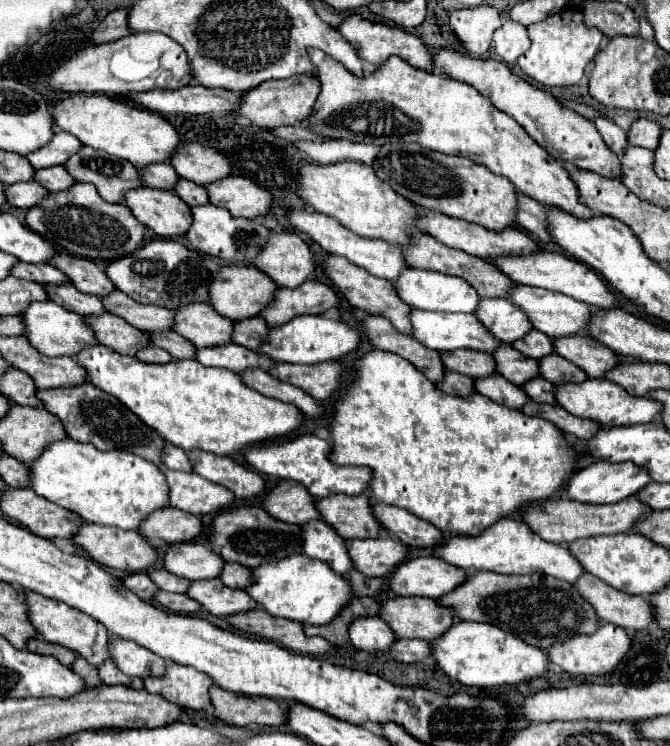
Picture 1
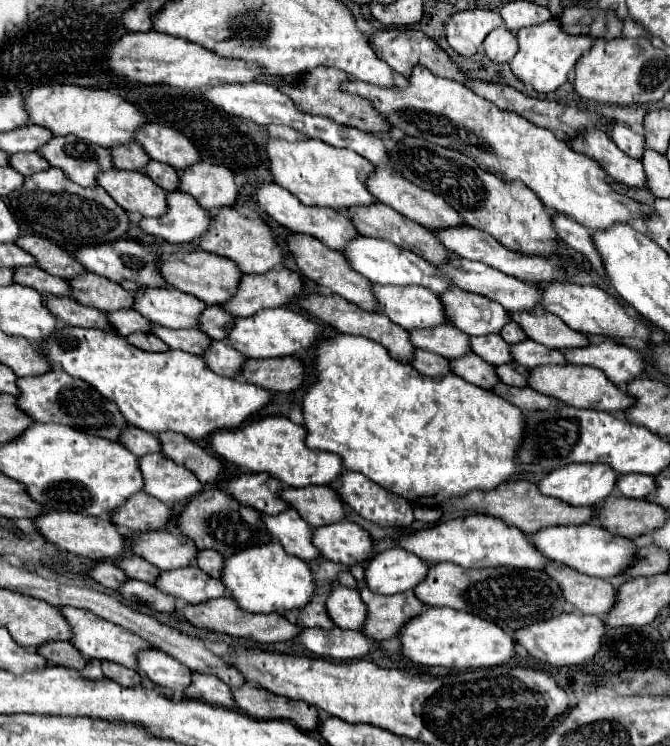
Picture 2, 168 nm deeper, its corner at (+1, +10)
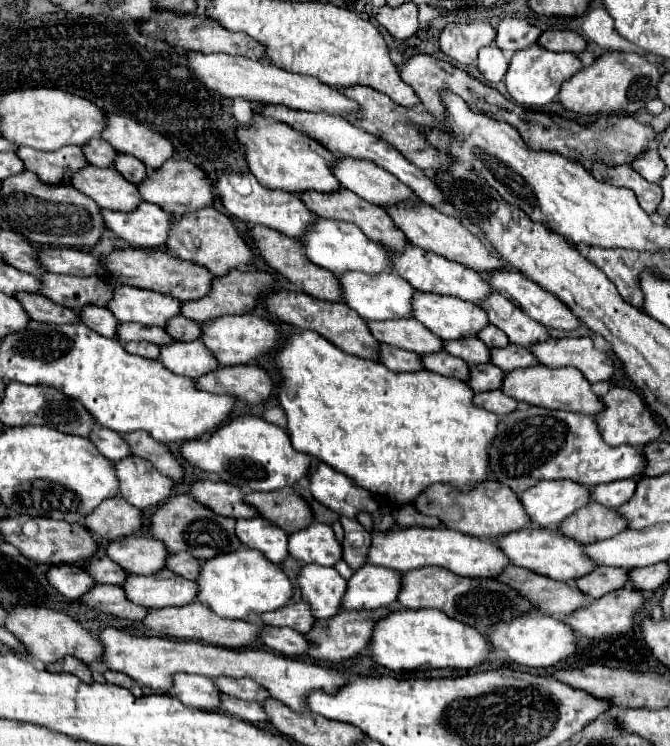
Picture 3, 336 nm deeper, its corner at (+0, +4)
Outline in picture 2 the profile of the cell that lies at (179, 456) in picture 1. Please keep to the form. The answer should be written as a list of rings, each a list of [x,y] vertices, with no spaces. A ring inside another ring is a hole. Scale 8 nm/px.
[[[133,425],[123,431],[121,443],[127,445],[129,449],[133,449],[133,453],[137,457],[143,457],[145,453],[161,453],[161,445],[157,445],[157,435],[141,431]]]

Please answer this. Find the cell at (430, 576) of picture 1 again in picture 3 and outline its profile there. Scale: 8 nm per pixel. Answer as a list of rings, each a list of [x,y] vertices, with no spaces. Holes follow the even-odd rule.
[[[364,565],[348,579],[346,595],[342,601],[342,611],[350,609],[378,609],[392,605],[400,591],[400,573],[376,567],[376,565]]]

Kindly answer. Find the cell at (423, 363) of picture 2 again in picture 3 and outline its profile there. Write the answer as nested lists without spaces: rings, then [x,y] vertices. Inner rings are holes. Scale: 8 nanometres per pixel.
[[[380,343],[380,361],[392,371],[420,371],[420,355]]]

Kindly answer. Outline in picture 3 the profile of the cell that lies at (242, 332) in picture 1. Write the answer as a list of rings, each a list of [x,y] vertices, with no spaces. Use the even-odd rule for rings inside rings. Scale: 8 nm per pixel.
[[[176,315],[172,317],[168,323],[166,323],[166,333],[176,339],[176,341],[194,341],[200,337],[200,325],[182,317],[182,315]]]

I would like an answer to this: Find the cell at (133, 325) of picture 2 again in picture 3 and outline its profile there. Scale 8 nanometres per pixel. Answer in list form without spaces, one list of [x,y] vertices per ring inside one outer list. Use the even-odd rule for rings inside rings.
[[[94,305],[82,307],[82,311],[78,311],[78,315],[80,315],[80,321],[84,325],[88,325],[90,329],[94,329],[96,333],[116,339],[118,321],[114,319],[114,315],[106,307],[94,307]]]

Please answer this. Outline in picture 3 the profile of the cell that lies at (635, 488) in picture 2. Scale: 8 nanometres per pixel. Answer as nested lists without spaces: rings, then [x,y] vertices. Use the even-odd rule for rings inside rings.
[[[620,479],[614,483],[604,483],[602,487],[592,487],[590,495],[592,495],[592,501],[608,509],[616,509],[634,495],[634,489],[636,489],[634,479]]]

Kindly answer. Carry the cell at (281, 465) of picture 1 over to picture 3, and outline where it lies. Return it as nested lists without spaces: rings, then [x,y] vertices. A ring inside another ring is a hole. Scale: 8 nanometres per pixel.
[[[254,415],[234,417],[212,433],[182,443],[180,455],[184,457],[184,461],[198,467],[200,471],[216,475],[220,481],[226,481],[230,485],[238,485],[244,493],[246,485],[250,491],[276,491],[282,487],[290,487],[298,479],[308,475],[308,469],[314,461],[310,455],[294,451],[284,429]]]

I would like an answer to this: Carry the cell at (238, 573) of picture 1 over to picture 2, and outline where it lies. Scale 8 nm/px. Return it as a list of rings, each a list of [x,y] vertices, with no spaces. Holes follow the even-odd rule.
[[[205,549],[205,551],[201,551],[201,553],[197,553],[197,567],[199,569],[203,569],[207,575],[211,575],[211,577],[221,577],[221,565],[225,563],[225,557],[221,557],[221,553],[217,553],[217,551],[209,551],[209,549]]]

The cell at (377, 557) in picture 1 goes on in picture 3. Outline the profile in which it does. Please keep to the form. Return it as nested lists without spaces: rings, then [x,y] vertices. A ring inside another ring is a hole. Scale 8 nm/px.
[[[310,523],[308,527],[290,533],[288,553],[304,563],[332,567],[342,559],[342,547],[334,537],[334,531],[326,523]]]

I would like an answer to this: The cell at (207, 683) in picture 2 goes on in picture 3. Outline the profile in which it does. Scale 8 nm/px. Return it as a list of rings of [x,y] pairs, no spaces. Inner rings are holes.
[[[222,695],[222,707],[220,707],[224,713],[232,715],[232,717],[238,717],[242,721],[248,721],[252,725],[260,725],[260,723],[268,723],[268,717],[262,709],[262,703],[246,703],[246,701],[240,701],[236,697],[230,697],[230,695]]]

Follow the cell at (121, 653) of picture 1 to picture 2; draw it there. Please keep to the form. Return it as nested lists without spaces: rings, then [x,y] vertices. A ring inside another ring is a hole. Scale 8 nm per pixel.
[[[155,647],[137,651],[137,669],[147,675],[153,683],[169,687],[177,693],[183,693],[191,679],[191,671],[185,665]]]

